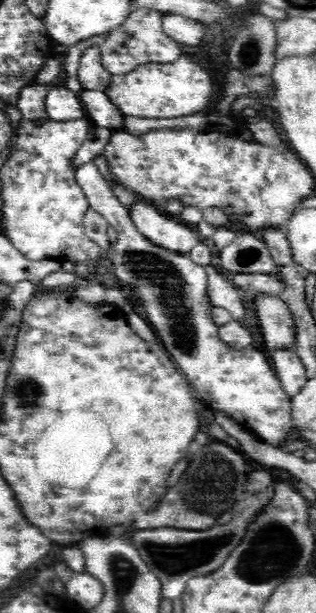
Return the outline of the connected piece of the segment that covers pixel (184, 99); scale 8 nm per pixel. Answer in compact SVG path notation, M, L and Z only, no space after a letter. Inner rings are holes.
M181 56L181 61L170 67L138 67L130 75L112 78L112 87L106 94L124 111L126 115L138 117L180 117L194 113L207 112L214 95L214 87L208 75L188 56Z

